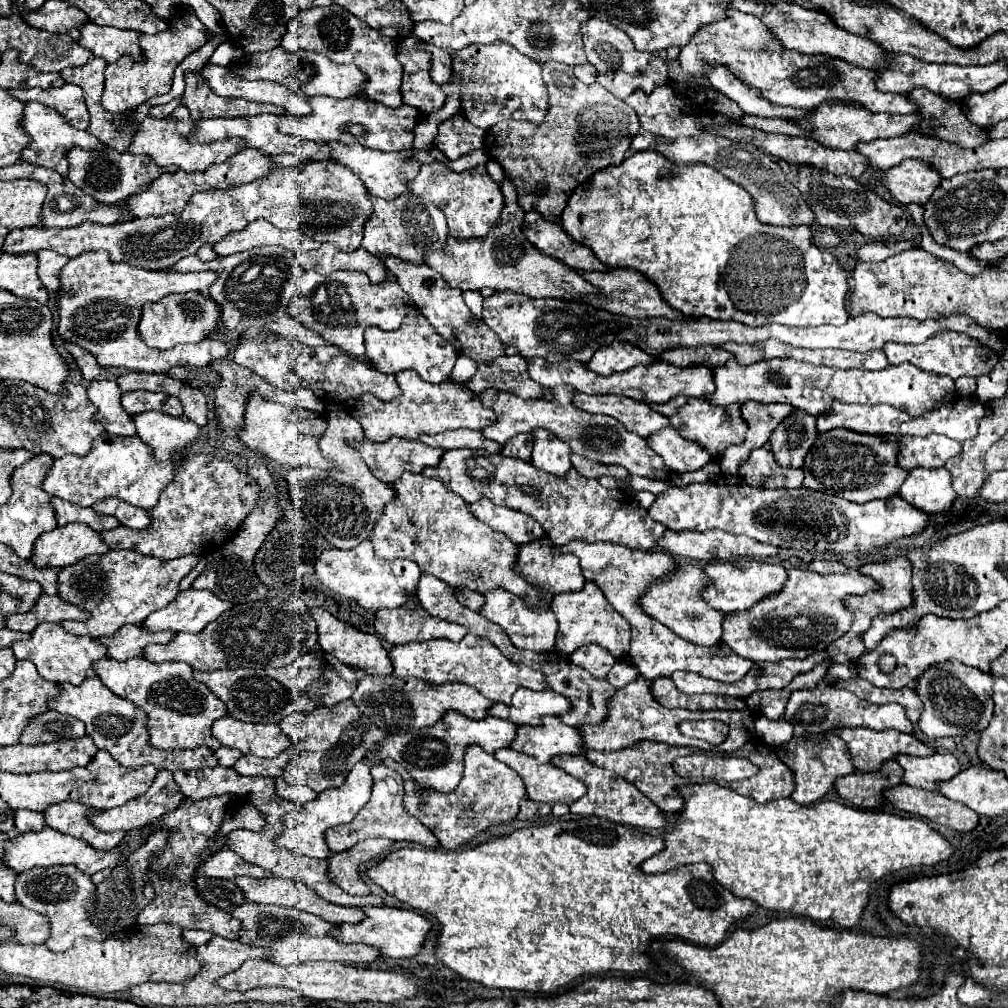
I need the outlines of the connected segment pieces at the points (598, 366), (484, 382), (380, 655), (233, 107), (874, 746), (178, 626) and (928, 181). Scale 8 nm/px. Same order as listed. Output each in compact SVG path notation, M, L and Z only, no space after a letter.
M612 343L596 351L596 355L586 365L600 375L610 375L610 373L626 371L636 365L648 367L652 363L654 363L654 357L648 355L646 351L640 351L640 347L632 343Z
M520 355L496 357L490 363L482 363L480 375L476 375L476 379L466 385L474 393L480 393L488 387L496 387L524 399L536 399L540 397L540 391L544 391L538 383L532 383L532 379L528 379L526 363Z
M312 607L310 615L314 617L316 625L318 625L318 643L322 645L322 649L330 655L334 655L336 659L340 659L342 663L350 665L350 667L360 667L372 675L380 675L386 677L392 673L392 663L388 659L388 651L382 647L380 639L372 633L364 633L344 621L340 621L338 617L330 615L328 609L324 607Z
M186 71L186 91L180 99L184 107L188 107L192 119L204 119L204 117L246 117L246 115L260 115L260 113L272 113L282 115L284 109L276 105L266 103L254 103L246 99L232 99L232 97L220 97L212 93L208 83L204 83L204 77L200 73Z
M858 727L858 729L840 729L840 739L848 745L848 753L852 759L852 765L856 771L876 771L882 761L894 759L900 753L906 755L932 755L934 749L918 741L914 735L906 735L900 731L872 731L868 727Z
M188 589L180 591L174 597L174 601L170 601L166 607L150 613L148 619L142 621L142 627L144 631L200 633L206 627L206 623L216 619L228 607L228 601L218 599L214 593L206 589Z
M914 159L890 167L882 175L882 185L902 205L908 203L926 205L936 187L940 185L940 181L942 181L940 175L936 175L932 167L926 167L926 163Z

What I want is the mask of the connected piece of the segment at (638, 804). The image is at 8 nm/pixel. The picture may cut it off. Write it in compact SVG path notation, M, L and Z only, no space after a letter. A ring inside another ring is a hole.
M558 755L558 757L552 757L552 765L560 767L568 775L580 779L588 787L588 793L570 805L570 813L608 817L614 823L646 827L646 829L660 829L666 825L662 811L654 803L650 803L648 797L644 797L636 787L632 787L628 781L624 781L614 771L600 769L600 767L588 763L588 759L584 755Z

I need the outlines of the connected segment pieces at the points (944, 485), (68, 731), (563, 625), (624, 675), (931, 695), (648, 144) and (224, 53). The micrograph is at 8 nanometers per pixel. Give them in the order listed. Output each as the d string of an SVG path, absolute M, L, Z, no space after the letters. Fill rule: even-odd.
M912 469L904 479L898 495L912 507L924 513L942 513L952 507L956 493L952 489L952 475L942 469Z
M46 711L42 715L34 715L28 719L20 743L24 745L38 745L38 743L50 743L56 739L64 737L80 737L84 735L84 723L70 717L62 715L56 711Z
M586 581L580 591L556 595L552 601L552 611L558 617L556 651L562 655L574 653L578 647L594 643L608 649L616 659L626 659L630 651L630 627L628 621L606 601L602 591L594 581Z
M616 661L616 665L614 665L612 671L608 673L608 681L610 681L610 685L616 687L616 689L628 685L628 683L630 683L632 679L636 679L636 677L638 677L638 671L636 671L636 667L634 667L632 663L628 663L628 661Z
M944 661L918 675L914 689L924 703L918 725L930 739L966 735L968 731L980 733L988 727L994 707L992 675L984 675L982 671L976 671L976 667L966 667L956 661Z
M640 131L640 133L632 139L630 149L632 149L632 151L648 151L648 149L652 149L652 139L658 139L658 137L650 135L648 131Z
M228 42L220 44L213 55L208 60L208 63L228 66L231 63L237 61L244 55L244 52L240 47L234 46Z

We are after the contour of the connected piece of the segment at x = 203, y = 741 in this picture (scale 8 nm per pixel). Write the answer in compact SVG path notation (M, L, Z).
M142 657L128 661L100 659L92 665L100 681L118 697L132 701L146 713L146 731L150 743L156 749L196 749L208 747L216 751L216 743L210 735L210 723L226 715L224 703L200 681L192 677L192 669L186 663L150 663Z

